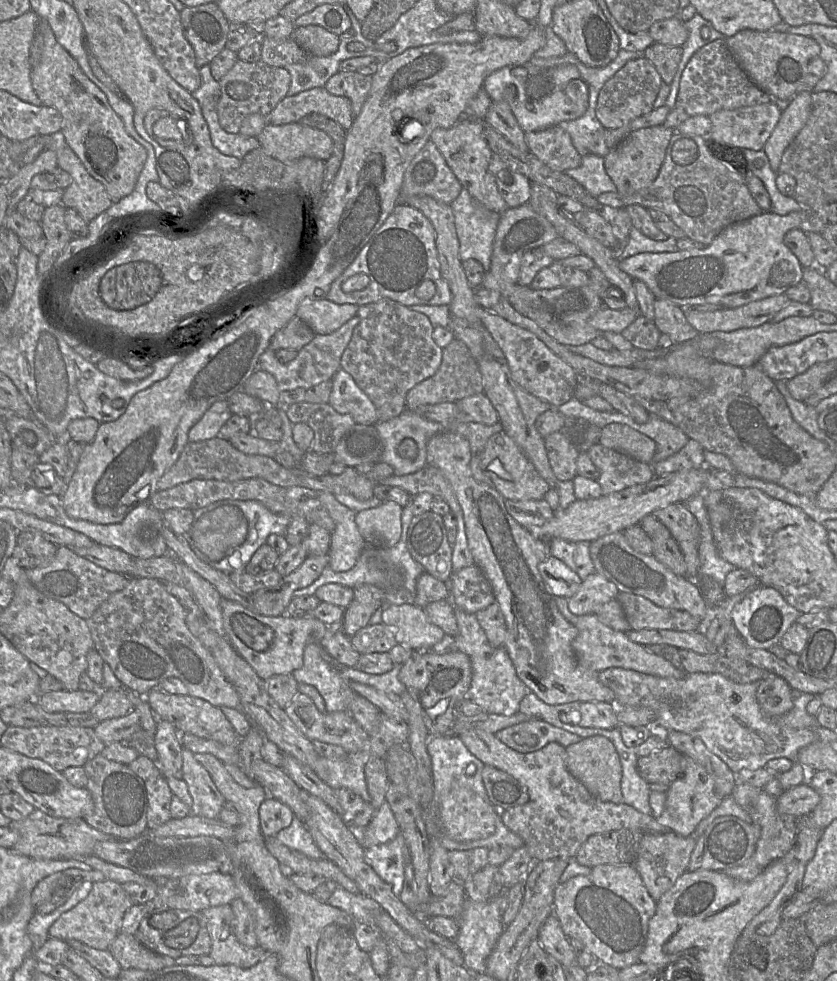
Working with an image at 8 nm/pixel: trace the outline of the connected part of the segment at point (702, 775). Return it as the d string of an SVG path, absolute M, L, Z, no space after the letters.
M684 755L682 758L682 774L669 785L665 794L665 807L656 821L683 837L694 836L699 823L708 817L723 800L716 792L714 778L703 766Z

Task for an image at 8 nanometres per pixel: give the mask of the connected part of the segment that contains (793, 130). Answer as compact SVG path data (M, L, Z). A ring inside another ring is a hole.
M812 92L796 93L788 107L782 112L763 150L767 154L771 168L778 173L782 155L799 131L806 124L811 112Z

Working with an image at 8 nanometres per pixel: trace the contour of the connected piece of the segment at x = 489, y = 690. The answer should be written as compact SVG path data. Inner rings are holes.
M449 585L446 600L454 610L458 625L458 633L454 636L455 650L466 654L471 661L472 677L467 698L478 704L487 714L510 716L518 713L521 700L531 690L518 678L507 651L504 647L493 648L489 644L476 615L466 613L456 606Z

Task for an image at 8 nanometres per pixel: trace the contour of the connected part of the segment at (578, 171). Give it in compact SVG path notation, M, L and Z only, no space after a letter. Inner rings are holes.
M594 154L582 156L579 167L564 172L595 197L606 192L618 192L616 185L606 173L602 156Z

